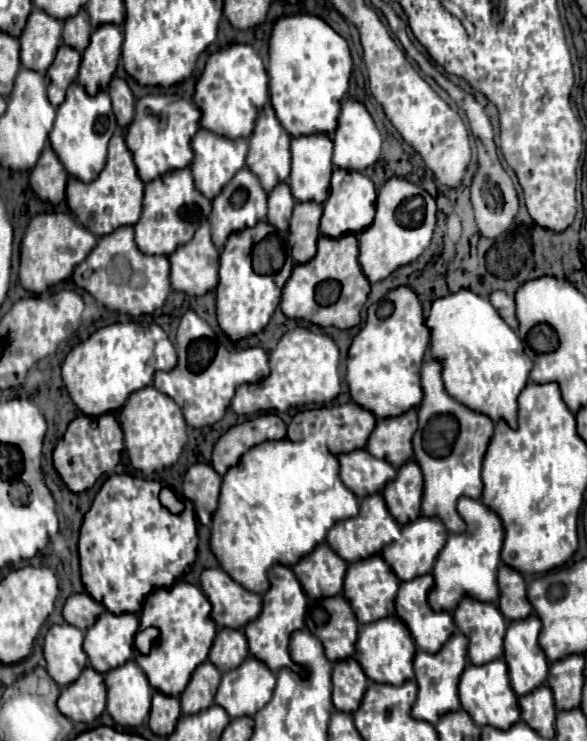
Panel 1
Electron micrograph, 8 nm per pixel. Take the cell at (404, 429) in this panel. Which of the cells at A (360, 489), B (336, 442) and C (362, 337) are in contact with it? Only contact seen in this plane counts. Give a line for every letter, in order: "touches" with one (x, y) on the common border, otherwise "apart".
A: touches (380, 458)
B: touches (370, 433)
C: touches (397, 415)

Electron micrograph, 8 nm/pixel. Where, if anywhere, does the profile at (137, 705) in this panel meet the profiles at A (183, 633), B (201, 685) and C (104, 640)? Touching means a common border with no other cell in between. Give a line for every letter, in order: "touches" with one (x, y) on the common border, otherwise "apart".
A: touches (143, 673)
B: apart
C: touches (118, 665)

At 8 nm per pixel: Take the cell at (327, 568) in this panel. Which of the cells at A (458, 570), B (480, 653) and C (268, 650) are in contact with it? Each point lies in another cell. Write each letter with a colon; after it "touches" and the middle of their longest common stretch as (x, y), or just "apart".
A: apart
B: apart
C: touches (299, 583)

